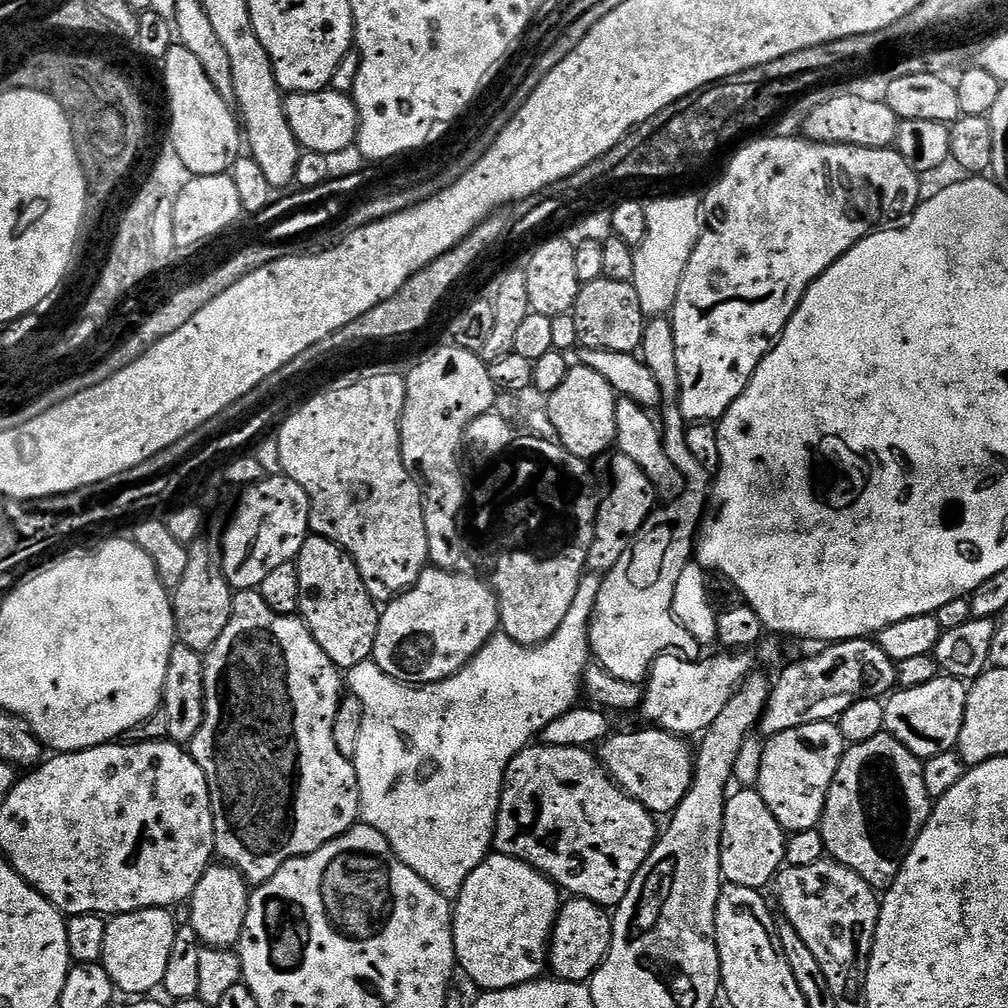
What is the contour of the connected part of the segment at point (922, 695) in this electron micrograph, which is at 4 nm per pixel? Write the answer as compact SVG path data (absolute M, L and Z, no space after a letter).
M941 674L934 682L926 682L926 686L893 691L884 704L884 732L902 742L902 746L921 761L929 760L934 754L953 751L962 734L968 689L965 681Z

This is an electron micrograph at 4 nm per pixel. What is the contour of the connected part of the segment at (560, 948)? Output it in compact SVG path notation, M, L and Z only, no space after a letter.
M572 898L561 903L560 912L556 916L556 924L552 927L552 938L548 941L547 967L551 975L557 980L569 980L575 984L583 984L591 981L592 975L600 969L600 965L608 957L608 951L612 945L612 916L599 904Z

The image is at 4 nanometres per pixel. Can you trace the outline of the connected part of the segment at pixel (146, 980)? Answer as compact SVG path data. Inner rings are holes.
M143 908L137 912L121 912L108 920L106 946L104 947L104 968L110 974L113 984L121 993L131 998L144 998L163 985L166 978L166 962L170 958L170 946L174 946L177 921L172 921L173 913L166 908Z

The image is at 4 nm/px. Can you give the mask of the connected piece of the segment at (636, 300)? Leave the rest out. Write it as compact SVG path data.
M601 278L581 284L571 313L574 326L578 326L580 348L639 353L646 317L640 301L640 290L635 283Z

